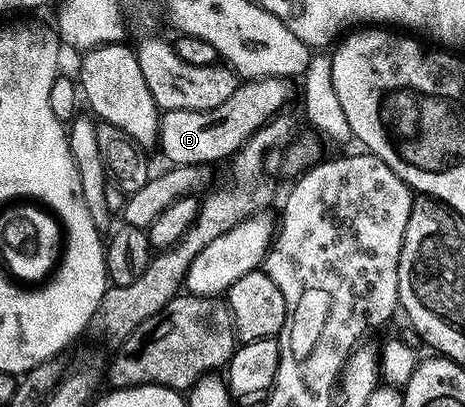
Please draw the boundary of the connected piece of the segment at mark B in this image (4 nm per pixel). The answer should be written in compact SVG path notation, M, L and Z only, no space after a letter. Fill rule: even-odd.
M263 77L260 81L244 81L237 84L234 95L222 103L222 107L214 107L214 111L167 111L160 119L159 152L164 152L164 157L172 167L181 165L214 165L218 161L231 162L233 157L258 131L262 131L268 122L275 120L283 114L288 104L292 101L293 82L286 77Z

